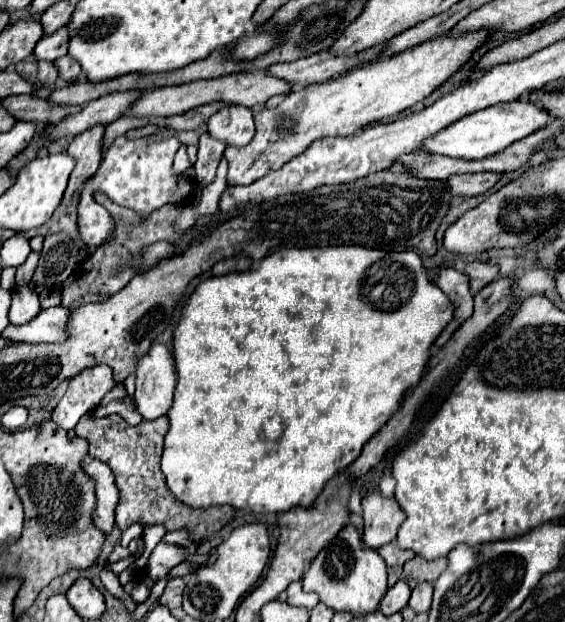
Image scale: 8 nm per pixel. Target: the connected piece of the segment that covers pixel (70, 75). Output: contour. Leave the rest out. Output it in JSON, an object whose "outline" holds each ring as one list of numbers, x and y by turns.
{"outline":[[68,55,66,57,60,57,60,59,56,59,54,61,54,65,56,65,56,69,58,69,58,75,60,75,60,79,62,81,76,81,78,77,80,77,80,65,74,61,74,59,70,59]]}

